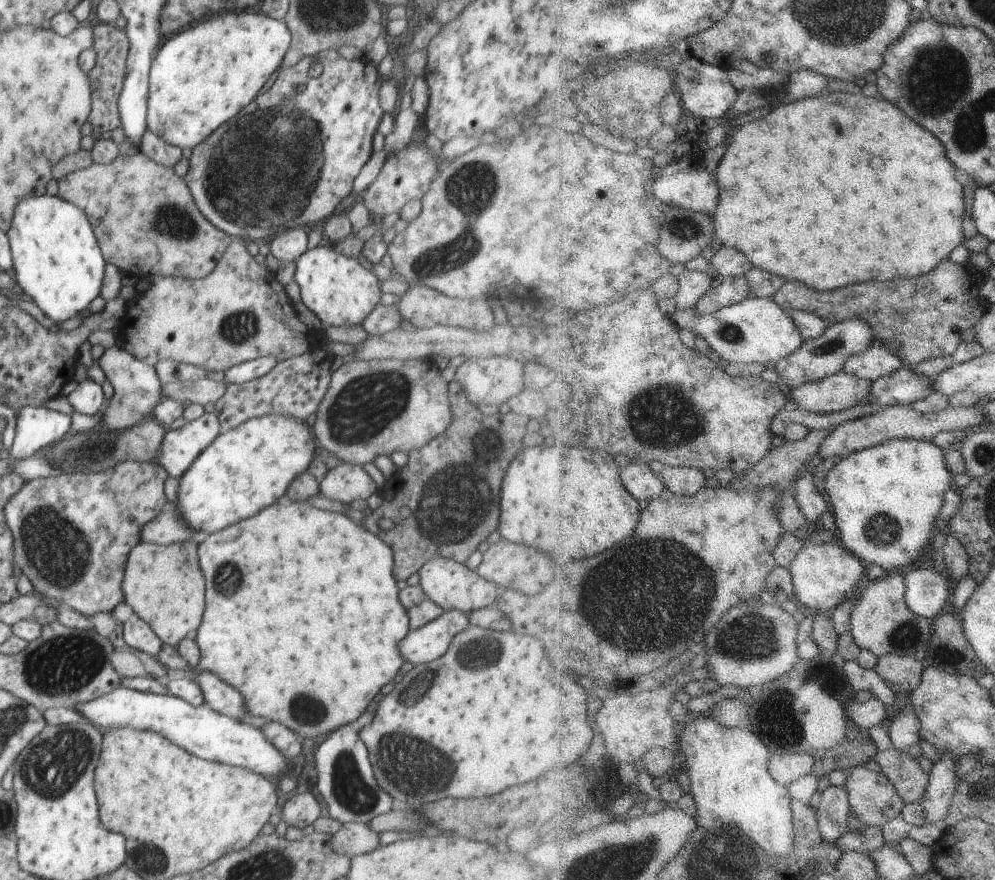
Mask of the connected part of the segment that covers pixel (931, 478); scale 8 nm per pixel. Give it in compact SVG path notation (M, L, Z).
M895 439L849 456L830 473L827 480L829 500L839 529L838 541L857 554L867 566L876 564L887 572L907 574L912 571L911 566L926 556L940 531L938 518L948 490L954 486L952 476L946 451L934 441Z

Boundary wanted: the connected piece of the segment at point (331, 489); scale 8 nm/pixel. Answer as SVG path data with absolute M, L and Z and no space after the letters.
M344 462L326 473L319 490L320 495L349 505L355 499L367 500L379 489L362 466Z

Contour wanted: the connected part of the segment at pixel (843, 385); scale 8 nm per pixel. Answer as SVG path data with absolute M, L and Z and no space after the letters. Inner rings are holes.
M841 371L817 383L809 383L792 392L800 409L816 414L844 412L871 400L875 381L861 379Z

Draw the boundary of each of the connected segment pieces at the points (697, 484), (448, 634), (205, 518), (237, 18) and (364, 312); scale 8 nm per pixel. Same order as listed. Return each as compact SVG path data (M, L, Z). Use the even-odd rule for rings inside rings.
M672 465L665 466L662 472L662 478L664 478L667 488L669 488L674 497L686 496L695 497L703 488L708 486L708 480L706 479L706 474L704 470L700 467L675 467Z
M452 609L443 612L437 619L431 620L419 629L411 631L399 644L399 650L406 656L405 660L414 665L426 664L440 658L450 646L452 639L470 626L469 614Z
M262 415L239 423L237 427L232 427L226 432L220 432L214 442L198 455L190 468L181 476L176 502L179 513L187 525L195 530L195 534L199 535L195 537L198 540L250 518L284 497L290 483L309 470L310 463L317 456L318 447L321 446L318 444L314 425L292 415Z
M250 8L212 15L164 40L149 70L147 128L165 143L182 150L193 149L257 97L268 78L280 68L290 45L291 32L284 20L267 17L262 11L253 12Z
M323 241L312 250L307 250L296 260L296 270L293 280L300 287L301 301L321 320L322 327L329 325L347 327L358 325L380 304L380 282L371 270L358 263L357 258L344 256L334 248L334 243Z

